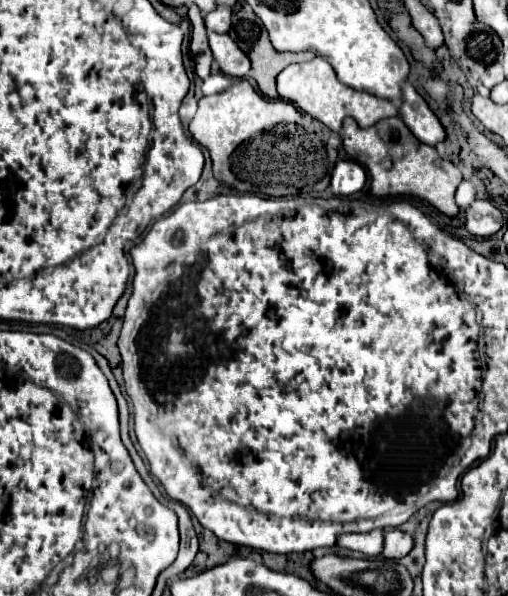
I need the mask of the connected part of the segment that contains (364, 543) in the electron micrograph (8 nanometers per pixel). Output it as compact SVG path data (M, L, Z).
M374 529L368 533L342 533L338 535L336 545L350 551L360 551L364 555L378 555L382 551L382 535L382 529Z

